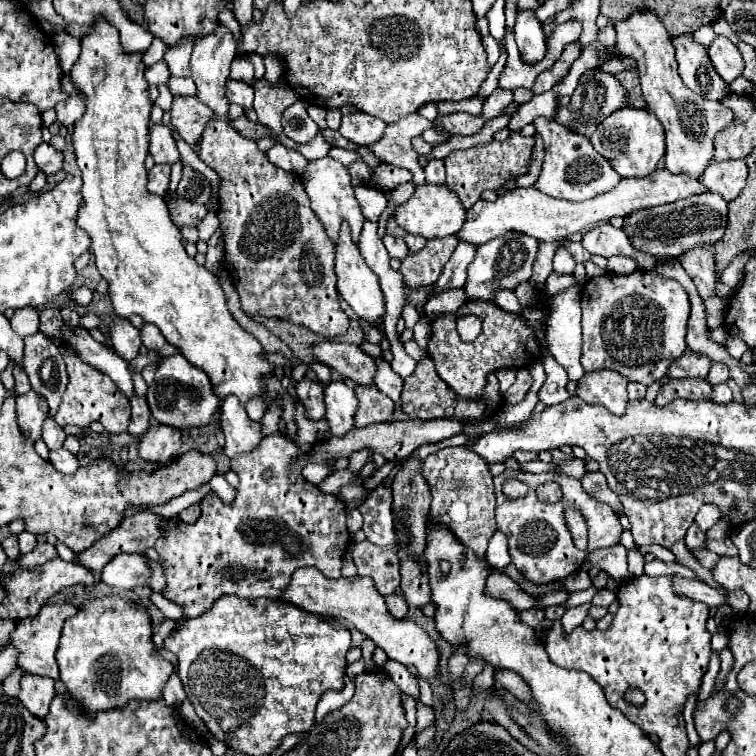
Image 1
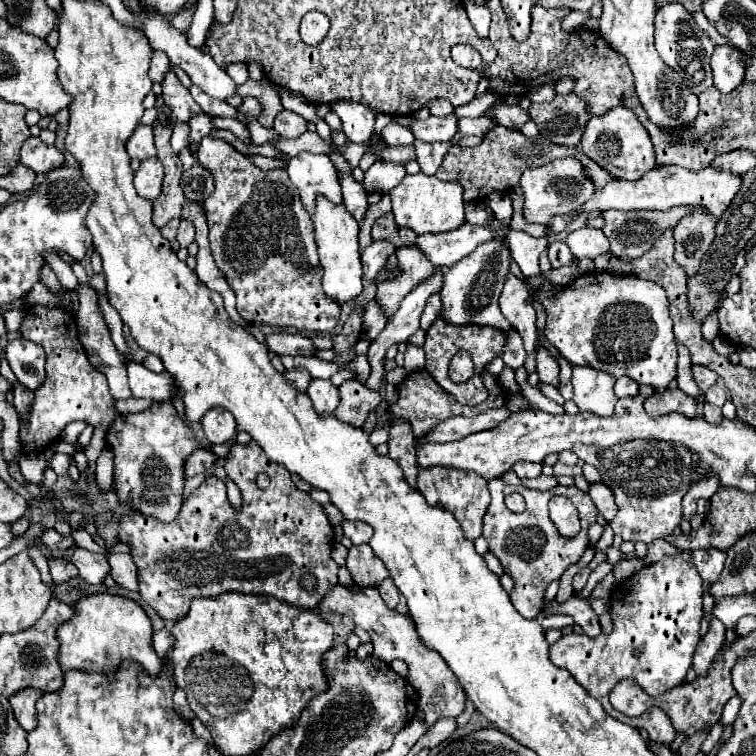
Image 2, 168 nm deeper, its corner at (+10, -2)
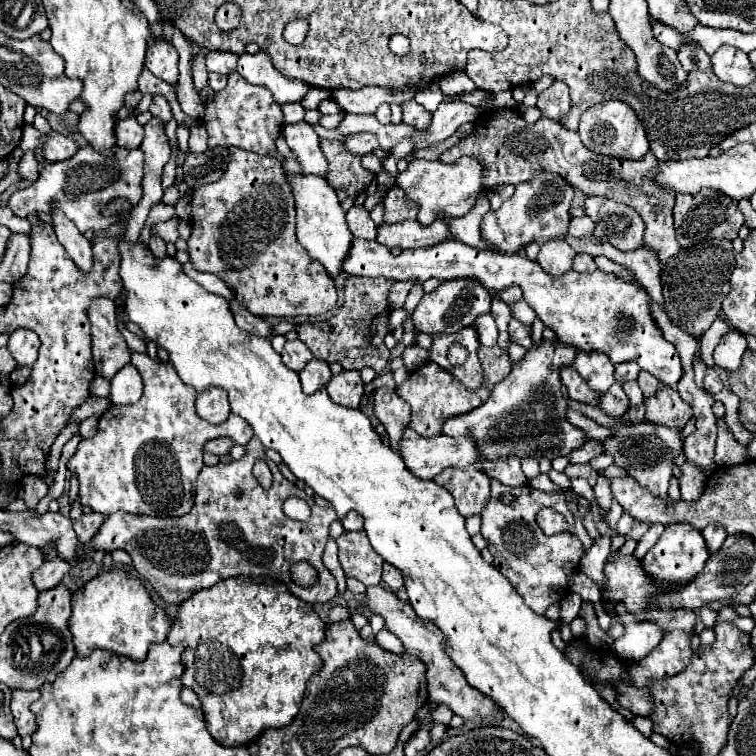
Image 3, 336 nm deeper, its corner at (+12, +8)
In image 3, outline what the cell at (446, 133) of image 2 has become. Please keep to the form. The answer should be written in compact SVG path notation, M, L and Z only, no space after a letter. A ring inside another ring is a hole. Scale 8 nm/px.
M410 100L402 104L402 122L422 130L422 128L428 128L428 124L432 122L432 116L416 100Z

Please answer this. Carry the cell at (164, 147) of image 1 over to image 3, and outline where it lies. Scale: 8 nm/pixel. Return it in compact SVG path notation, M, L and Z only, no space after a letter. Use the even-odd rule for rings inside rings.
M126 118L116 122L116 144L124 148L138 148L144 136L144 128L136 122L136 118Z

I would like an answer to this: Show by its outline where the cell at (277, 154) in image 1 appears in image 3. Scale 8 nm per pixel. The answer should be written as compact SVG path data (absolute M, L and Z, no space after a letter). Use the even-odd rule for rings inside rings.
M180 30L174 32L172 44L180 54L180 78L176 84L178 104L180 104L184 114L200 120L200 116L204 116L204 104L202 104L200 94L196 92L194 84L192 84L192 58L194 58L192 46L188 40L184 40L184 34L180 34Z

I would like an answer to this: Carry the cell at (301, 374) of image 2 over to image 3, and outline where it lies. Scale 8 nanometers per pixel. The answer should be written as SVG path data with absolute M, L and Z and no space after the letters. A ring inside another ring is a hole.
M300 340L286 342L286 344L284 344L282 362L284 362L288 368L300 372L300 370L304 368L304 364L310 362L310 360L312 360L312 352L308 352L308 348L306 348Z

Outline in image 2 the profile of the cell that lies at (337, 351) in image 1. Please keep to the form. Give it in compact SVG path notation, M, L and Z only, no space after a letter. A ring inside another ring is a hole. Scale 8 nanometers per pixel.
M276 332L266 336L266 342L274 354L290 354L290 356L316 356L316 346L312 344L312 338L300 336L300 334L286 334Z

